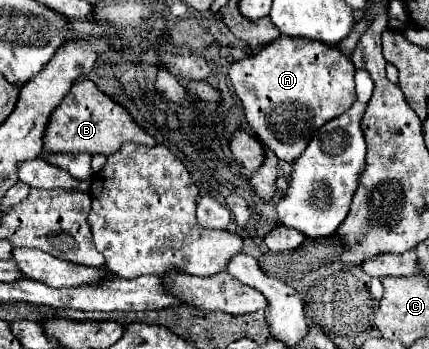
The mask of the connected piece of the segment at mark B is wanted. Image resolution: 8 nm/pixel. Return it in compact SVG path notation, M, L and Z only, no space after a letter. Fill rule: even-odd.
M76 82L72 90L64 96L60 106L52 112L46 136L44 136L44 150L48 154L106 154L118 152L124 142L136 142L144 146L156 146L156 140L140 128L130 112L106 96L94 82Z

